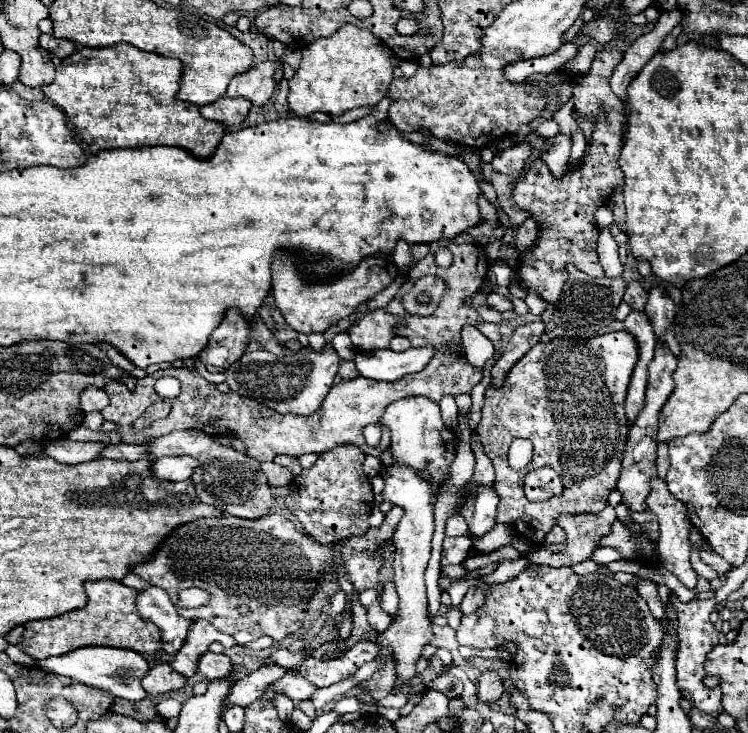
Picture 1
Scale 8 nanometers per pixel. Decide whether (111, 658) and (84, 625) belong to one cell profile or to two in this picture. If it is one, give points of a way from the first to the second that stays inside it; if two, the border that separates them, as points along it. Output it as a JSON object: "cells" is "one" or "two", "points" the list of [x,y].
{"cells":"two","points":[[37,662],[48,657],[65,655],[74,651],[74,649],[90,645],[105,645],[137,651],[148,658]]}

